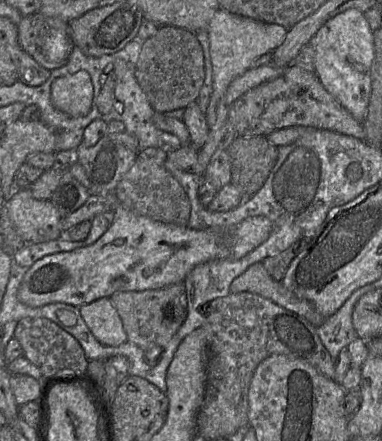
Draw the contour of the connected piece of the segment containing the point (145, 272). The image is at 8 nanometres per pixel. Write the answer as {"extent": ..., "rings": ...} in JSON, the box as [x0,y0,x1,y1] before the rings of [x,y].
{"extent":[18,203,272,307],"rings":[[[119,203],[114,210],[114,220],[108,230],[94,243],[77,248],[73,251],[68,252],[58,252],[53,253],[47,256],[44,256],[43,258],[37,260],[31,267],[29,267],[27,273],[23,277],[23,280],[21,282],[19,291],[18,291],[18,298],[19,300],[30,306],[30,307],[41,307],[50,303],[67,303],[71,305],[76,305],[80,307],[83,304],[90,303],[94,300],[97,300],[102,297],[111,297],[115,292],[117,291],[143,291],[148,289],[160,289],[166,286],[169,286],[171,284],[184,281],[187,275],[199,264],[215,260],[215,259],[240,259],[247,255],[249,252],[254,250],[256,247],[261,245],[263,242],[265,242],[271,231],[272,231],[272,223],[271,221],[265,217],[265,216],[255,216],[255,217],[249,217],[245,220],[243,220],[241,223],[239,223],[237,226],[235,226],[229,233],[223,234],[216,230],[212,229],[192,229],[188,226],[180,226],[172,223],[165,223],[161,221],[157,221],[154,219],[151,219],[146,216],[139,215],[132,211],[131,209],[124,206],[122,203]]]}

